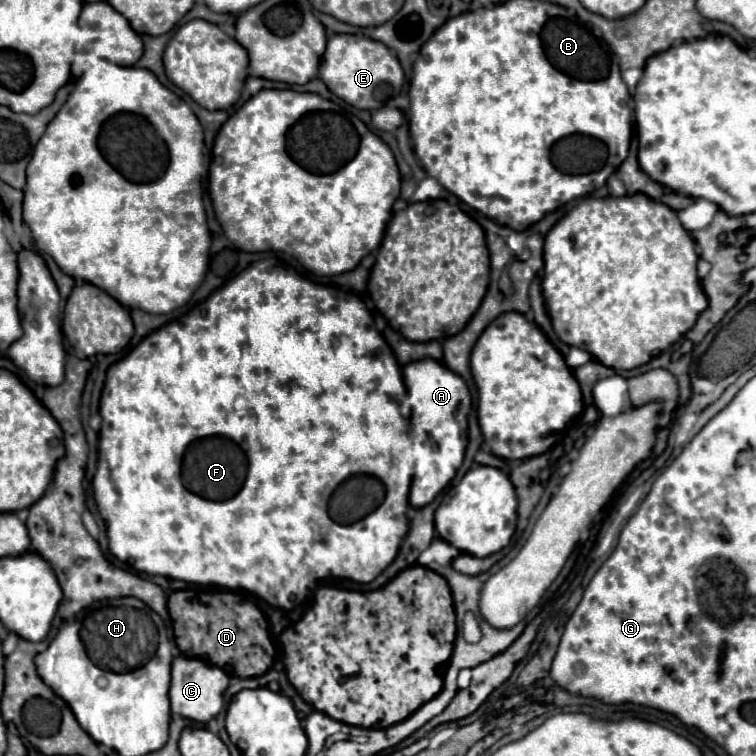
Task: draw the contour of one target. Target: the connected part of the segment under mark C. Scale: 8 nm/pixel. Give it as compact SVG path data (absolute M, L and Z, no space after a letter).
M175 657L173 659L173 667L171 667L171 689L169 689L169 697L171 697L171 711L199 721L199 723L207 723L209 719L213 719L225 705L223 701L223 693L229 685L229 677L223 673L223 669L209 665L201 659L191 659L191 657Z

